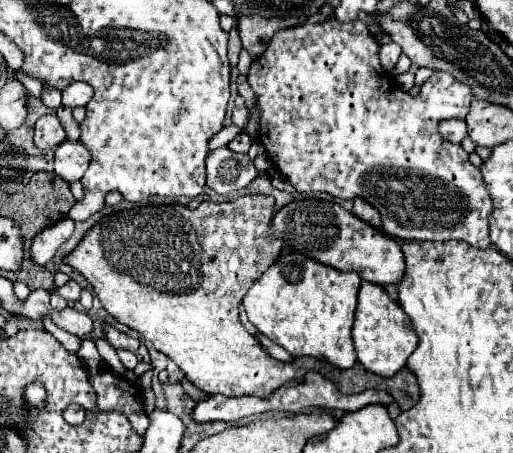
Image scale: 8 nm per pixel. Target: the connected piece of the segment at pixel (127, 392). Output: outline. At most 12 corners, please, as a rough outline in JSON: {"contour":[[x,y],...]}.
{"contour":[[111,371],[91,375],[99,409],[127,415],[137,433],[149,419],[141,393]]}

